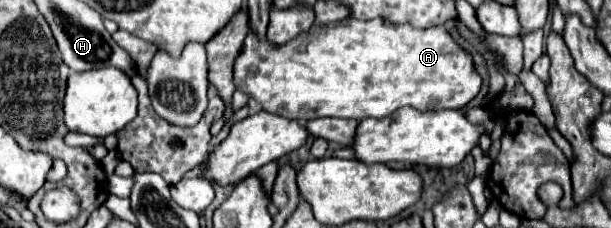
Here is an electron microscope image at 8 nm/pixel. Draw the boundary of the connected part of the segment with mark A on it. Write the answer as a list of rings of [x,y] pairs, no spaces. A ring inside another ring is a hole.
[[[376,17],[370,21],[346,19],[334,25],[312,27],[308,35],[304,33],[284,45],[272,45],[268,39],[258,39],[250,31],[234,61],[234,85],[238,91],[256,99],[264,111],[306,123],[316,117],[382,119],[406,105],[420,111],[462,109],[478,95],[482,79],[474,71],[470,55],[450,39],[442,25],[416,29],[408,23],[398,25]]]

